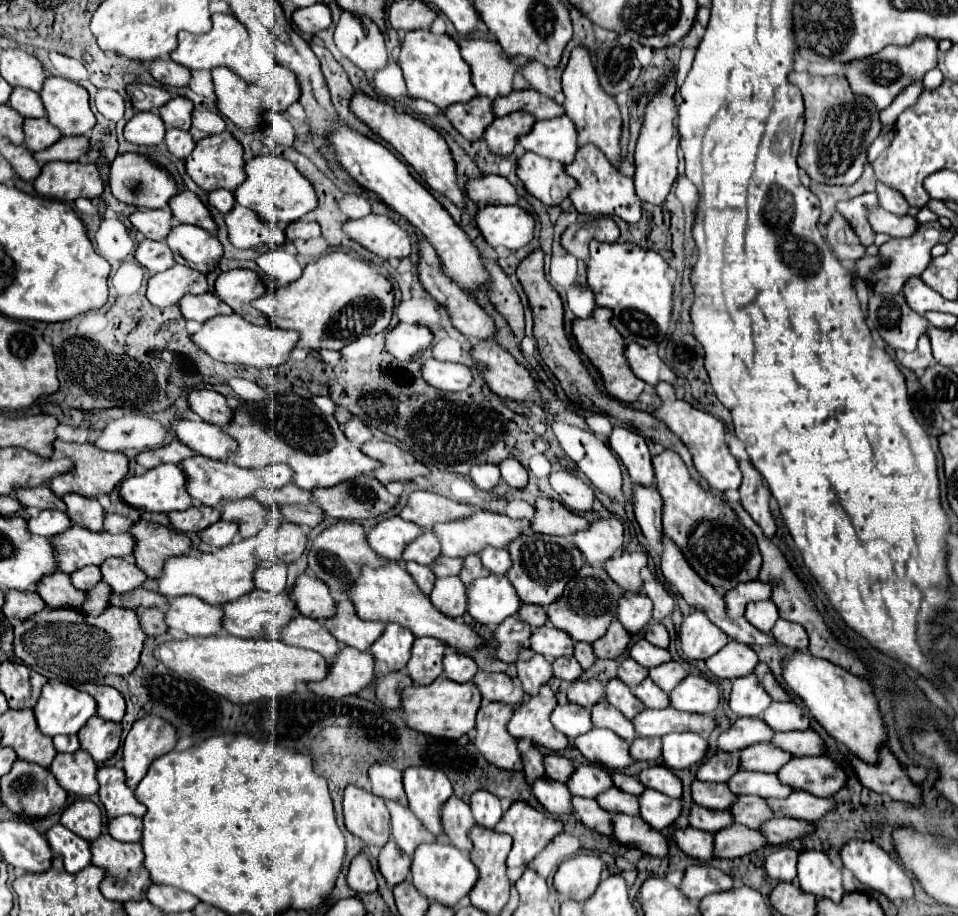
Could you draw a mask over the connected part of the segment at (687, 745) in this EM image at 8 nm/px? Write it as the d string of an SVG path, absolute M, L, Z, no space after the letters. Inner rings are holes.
M668 734L662 738L662 758L668 768L682 770L700 764L708 752L708 742L700 734Z

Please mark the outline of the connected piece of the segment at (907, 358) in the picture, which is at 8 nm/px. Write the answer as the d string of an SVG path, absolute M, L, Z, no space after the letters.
M928 334L920 336L916 352L900 352L900 350L896 350L896 358L898 358L898 362L902 366L910 368L912 372L916 372L920 376L928 366L934 364L934 356L932 356L932 350L930 350Z

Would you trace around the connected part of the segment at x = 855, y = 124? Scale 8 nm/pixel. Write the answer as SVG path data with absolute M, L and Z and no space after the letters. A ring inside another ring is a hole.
M790 72L788 80L796 84L804 96L804 134L798 152L798 166L818 184L854 184L862 176L862 166L866 162L868 148L872 140L880 134L882 124L878 118L878 108L866 96L856 96L844 76L816 76L810 72Z

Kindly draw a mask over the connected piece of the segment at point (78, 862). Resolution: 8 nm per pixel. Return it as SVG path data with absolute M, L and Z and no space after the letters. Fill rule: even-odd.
M62 824L52 826L46 832L46 840L48 840L52 852L62 856L64 868L68 872L80 872L82 868L86 868L90 864L90 856L92 856L90 844L84 838L80 838L78 834L64 828Z

